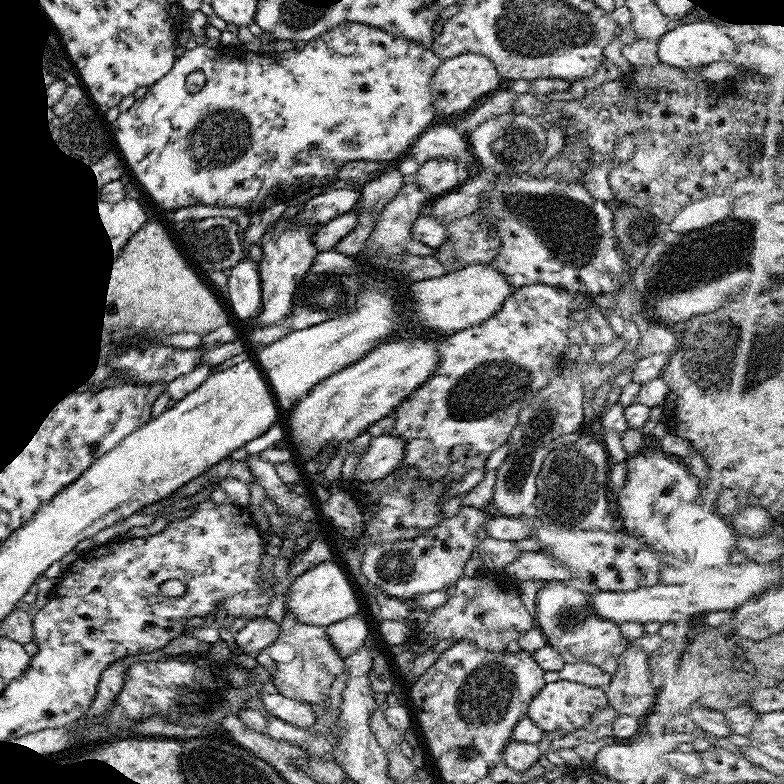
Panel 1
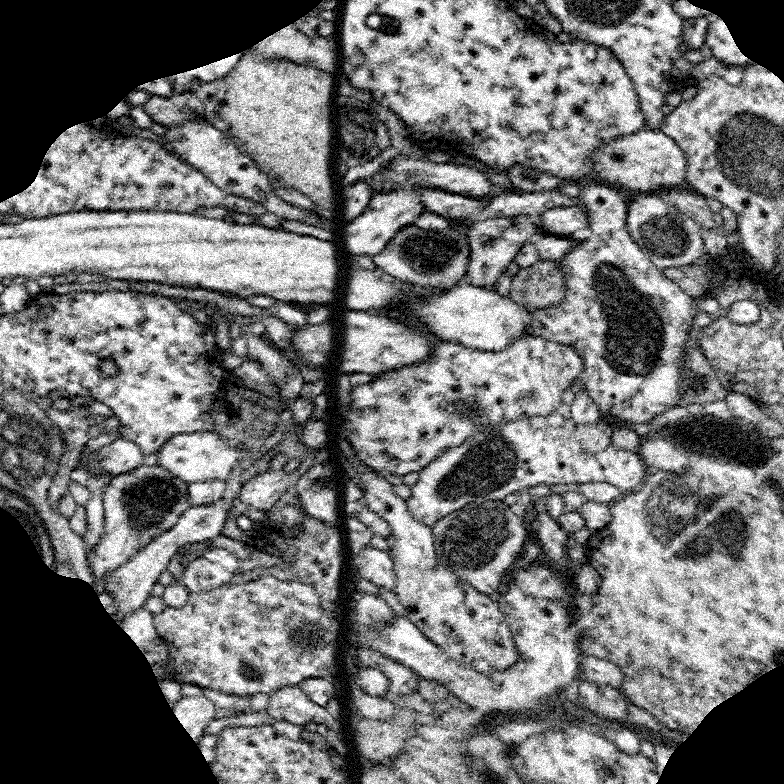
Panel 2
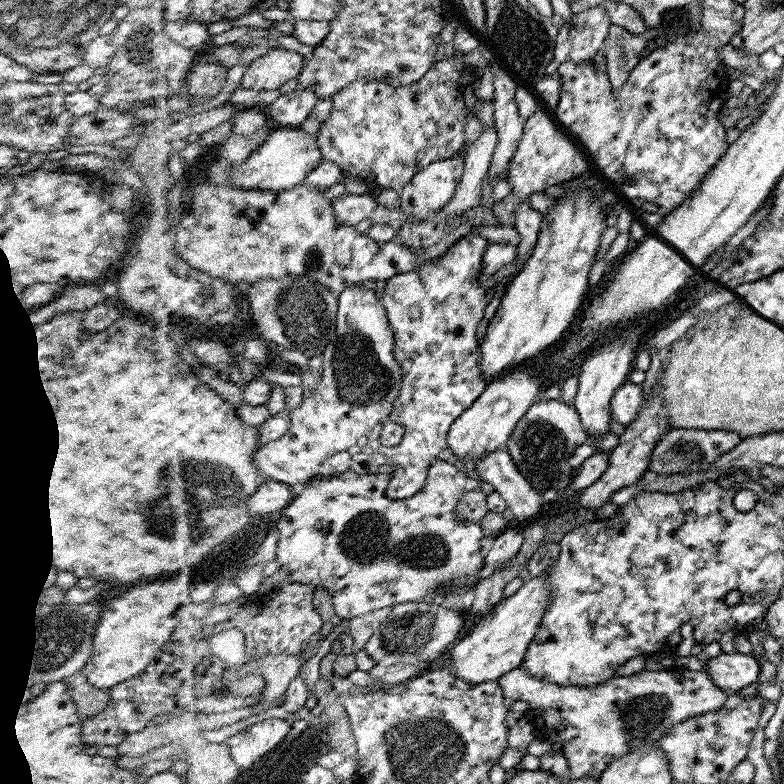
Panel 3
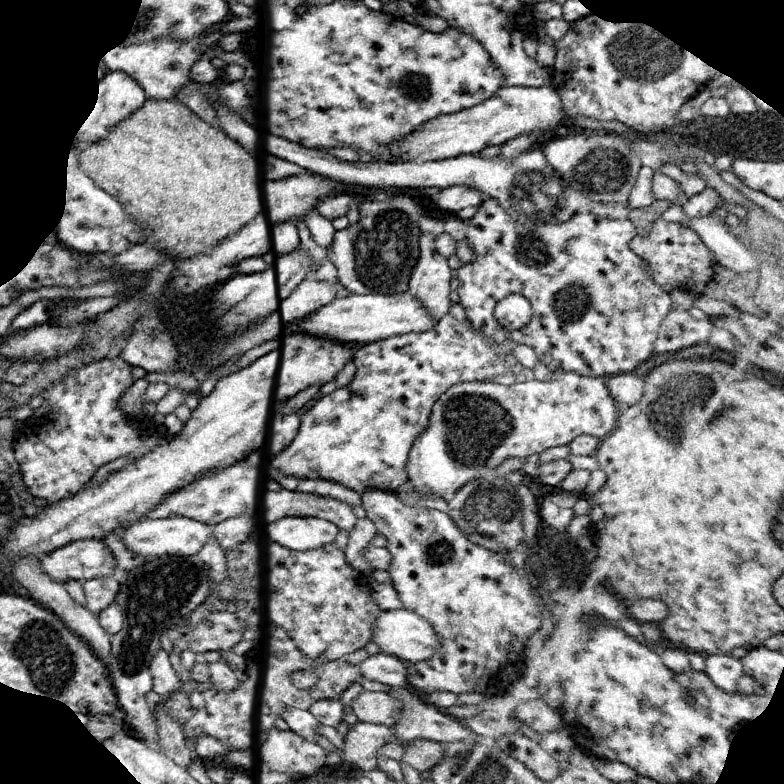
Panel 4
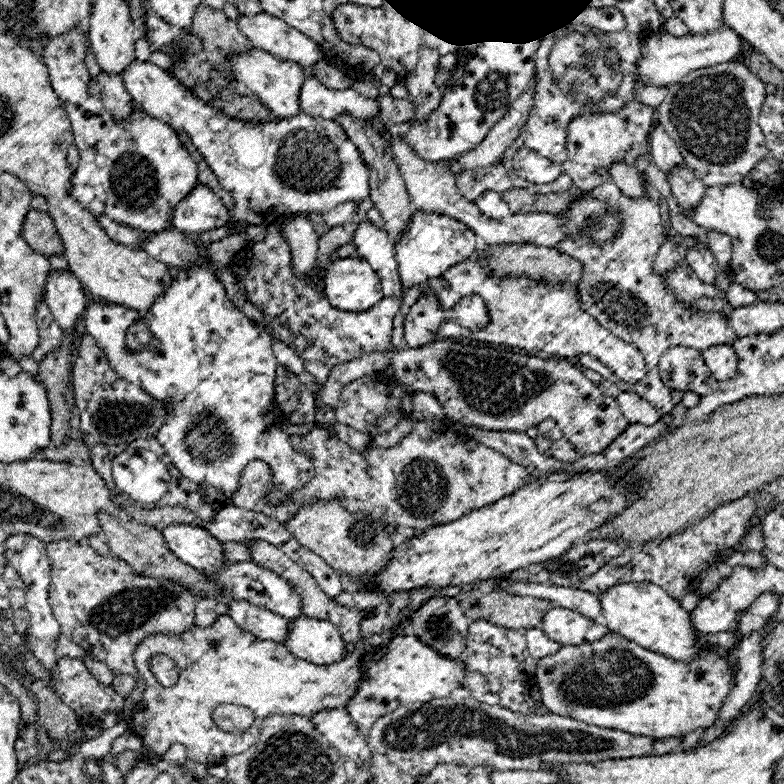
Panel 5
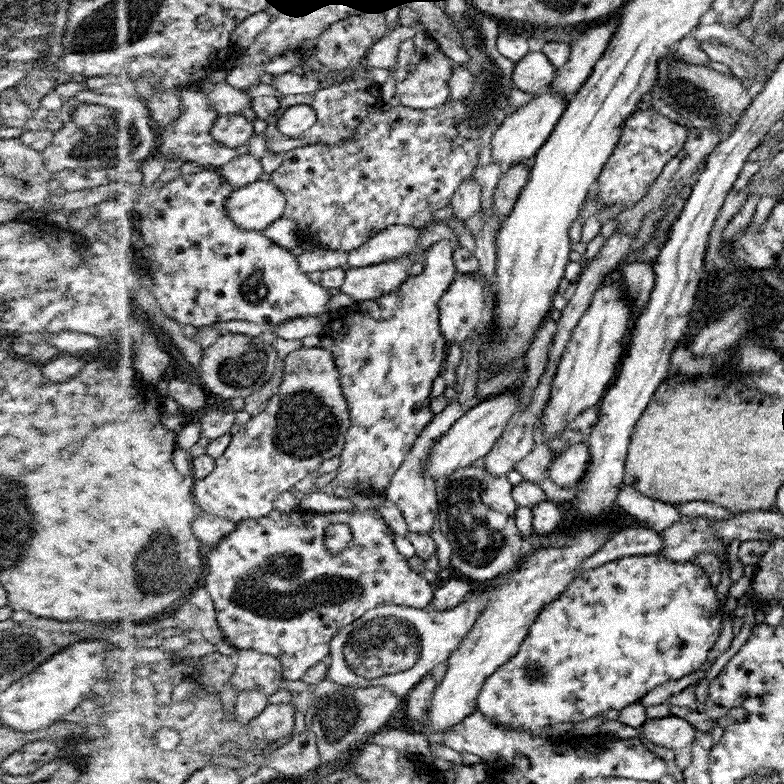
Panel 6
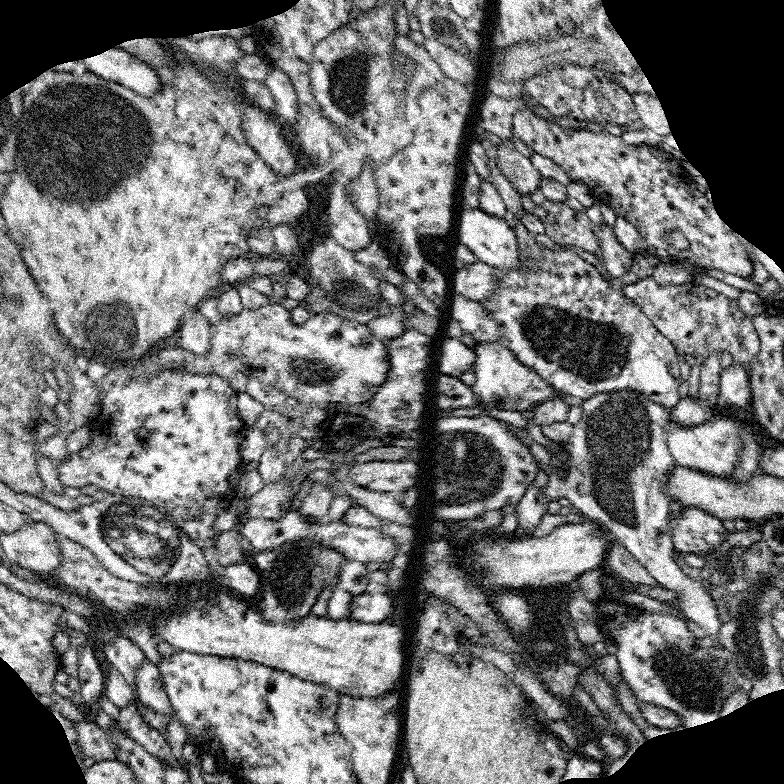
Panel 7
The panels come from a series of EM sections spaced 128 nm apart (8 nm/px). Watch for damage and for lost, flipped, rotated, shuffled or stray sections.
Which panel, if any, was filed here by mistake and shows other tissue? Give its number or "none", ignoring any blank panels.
5

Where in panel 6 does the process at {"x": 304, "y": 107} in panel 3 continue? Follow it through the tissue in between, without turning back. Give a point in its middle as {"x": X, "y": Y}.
{"x": 247, "y": 169}

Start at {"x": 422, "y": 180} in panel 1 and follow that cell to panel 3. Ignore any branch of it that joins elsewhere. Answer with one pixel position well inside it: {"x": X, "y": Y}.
{"x": 508, "y": 544}

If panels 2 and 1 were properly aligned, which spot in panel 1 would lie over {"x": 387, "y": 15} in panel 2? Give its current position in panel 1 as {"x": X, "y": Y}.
{"x": 173, "y": 134}

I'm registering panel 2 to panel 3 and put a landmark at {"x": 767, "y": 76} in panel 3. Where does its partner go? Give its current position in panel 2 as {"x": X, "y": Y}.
{"x": 13, "y": 285}

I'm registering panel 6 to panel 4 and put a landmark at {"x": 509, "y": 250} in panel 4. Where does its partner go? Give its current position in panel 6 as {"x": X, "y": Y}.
{"x": 378, "y": 586}

